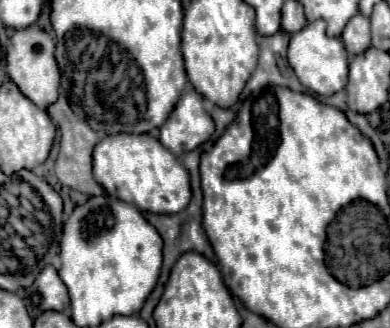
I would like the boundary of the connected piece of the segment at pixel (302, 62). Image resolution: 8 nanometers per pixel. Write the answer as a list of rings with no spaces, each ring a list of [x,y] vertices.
[[[314,21],[304,27],[304,31],[298,31],[290,39],[288,47],[288,63],[294,69],[300,83],[308,89],[312,89],[318,95],[330,97],[338,91],[342,91],[348,83],[348,53],[340,39],[326,35],[326,23]]]

